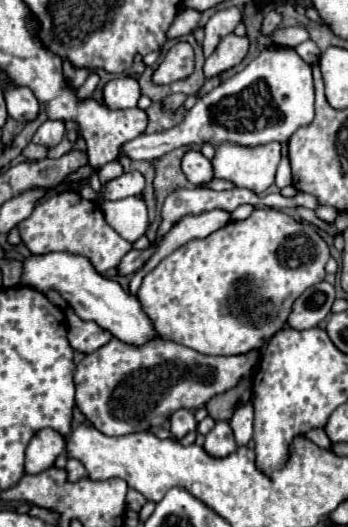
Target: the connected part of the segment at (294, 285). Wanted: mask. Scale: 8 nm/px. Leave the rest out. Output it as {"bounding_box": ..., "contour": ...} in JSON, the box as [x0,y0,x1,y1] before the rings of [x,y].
{"bounding_box":[137,208,329,356],"contour":[[[257,208],[247,220],[229,222],[225,228],[207,238],[191,240],[161,260],[155,270],[143,278],[137,300],[157,334],[165,340],[211,356],[245,354],[253,348],[261,348],[275,332],[285,328],[291,304],[311,284],[325,278],[327,260],[329,246],[311,224],[301,224],[273,208]]]}

